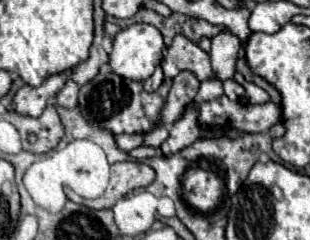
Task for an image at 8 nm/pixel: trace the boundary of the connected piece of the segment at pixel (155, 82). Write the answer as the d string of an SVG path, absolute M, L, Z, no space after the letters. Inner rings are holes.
M156 66L156 70L154 70L154 74L144 82L144 90L146 92L154 92L154 90L158 90L158 86L162 84L162 80L164 80L164 74L162 74L162 68L160 66Z

